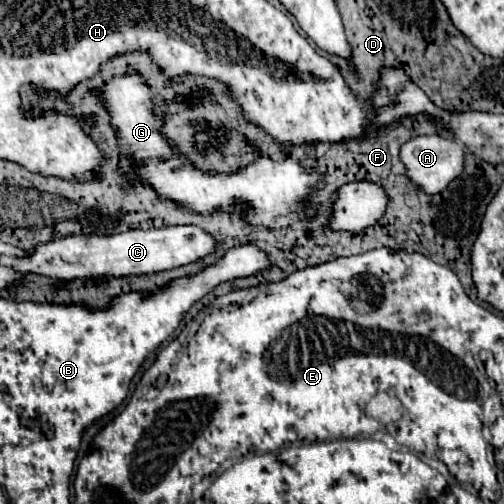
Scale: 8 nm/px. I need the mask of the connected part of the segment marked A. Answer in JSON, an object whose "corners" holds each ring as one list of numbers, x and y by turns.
{"corners":[[420,135,410,139,402,145,400,151,402,163,408,169,408,177,424,191,424,193,440,193,444,191,456,177,462,175,466,165,466,147,456,137,442,137,434,135]]}

